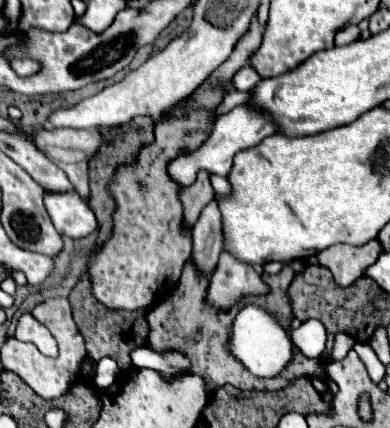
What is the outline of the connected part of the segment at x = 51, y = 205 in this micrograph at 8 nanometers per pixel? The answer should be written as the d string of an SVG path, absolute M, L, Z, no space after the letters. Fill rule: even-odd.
M44 190L44 206L52 218L54 228L62 236L70 236L78 240L78 238L88 236L98 226L94 212L78 196L76 190L70 190L70 192L46 192Z

